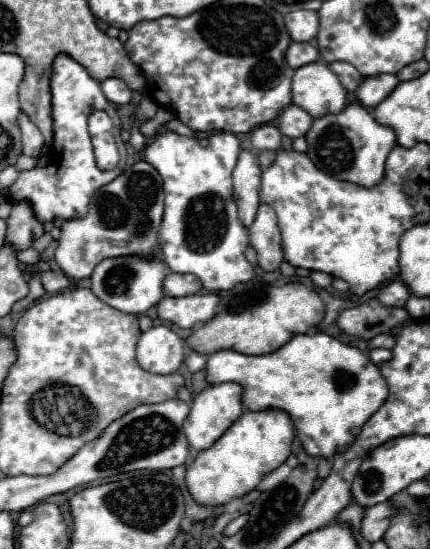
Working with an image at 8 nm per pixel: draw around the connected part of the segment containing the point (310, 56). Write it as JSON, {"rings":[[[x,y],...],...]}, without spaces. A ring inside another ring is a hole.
{"rings":[[[291,42],[287,54],[287,64],[297,70],[297,66],[305,66],[309,62],[317,62],[319,60],[319,50],[315,48],[315,44],[311,42],[305,42],[305,44],[299,44],[299,42]]]}

